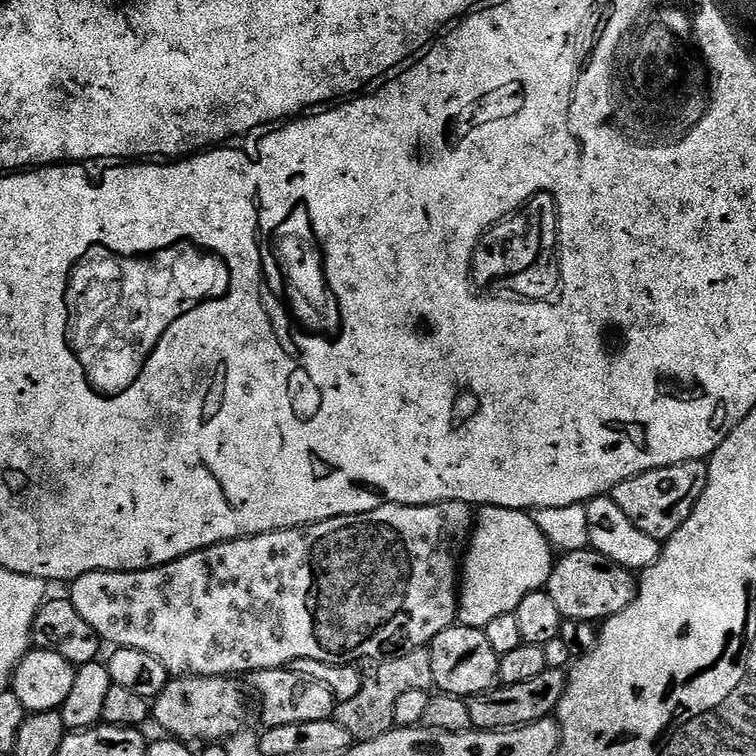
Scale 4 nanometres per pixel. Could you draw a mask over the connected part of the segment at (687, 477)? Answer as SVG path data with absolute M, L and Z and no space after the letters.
M691 460L674 466L662 466L658 470L646 470L634 478L626 478L626 482L618 482L611 490L612 501L638 526L638 530L650 534L650 538L661 542L669 540L690 518L694 506L698 506L698 498L702 498L702 490L706 490L708 481L708 465L703 460Z

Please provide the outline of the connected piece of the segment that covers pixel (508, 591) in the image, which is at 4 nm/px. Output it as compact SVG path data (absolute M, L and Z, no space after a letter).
M487 506L481 507L474 516L474 527L472 535L466 545L466 555L462 560L462 587L458 592L458 620L465 628L479 628L490 618L498 618L502 614L506 614L510 610L510 602L515 601L519 590L544 590L548 587L548 579L552 573L552 566L554 563L554 549L552 543L546 538L546 534L542 534L542 530L538 530L538 526L534 526L531 515L527 511L519 508L489 508Z

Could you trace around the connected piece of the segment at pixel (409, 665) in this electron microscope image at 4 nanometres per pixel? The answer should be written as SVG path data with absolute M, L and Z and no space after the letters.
M416 648L413 652L397 654L391 658L384 658L372 673L364 676L362 690L349 700L337 703L334 713L336 719L347 732L357 741L376 740L382 734L391 732L396 719L394 706L398 706L398 698L410 690L428 692L434 685L434 674L430 666L431 651L428 648Z

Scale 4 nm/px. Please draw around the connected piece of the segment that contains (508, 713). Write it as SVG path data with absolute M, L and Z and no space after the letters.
M548 668L530 682L497 686L491 692L467 697L470 706L470 722L481 732L506 732L510 728L524 728L547 720L559 709L562 694L566 694L568 672L562 668Z

